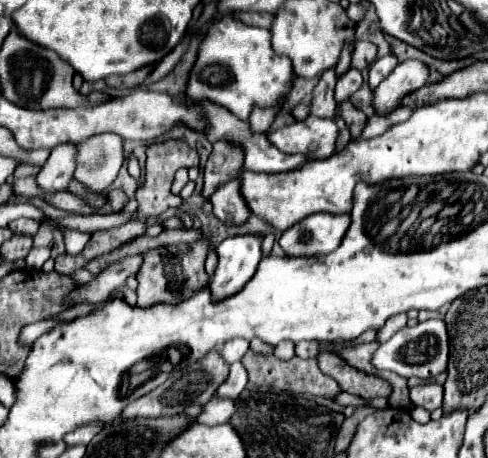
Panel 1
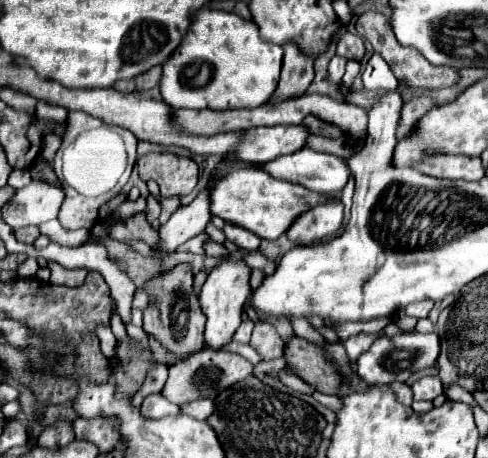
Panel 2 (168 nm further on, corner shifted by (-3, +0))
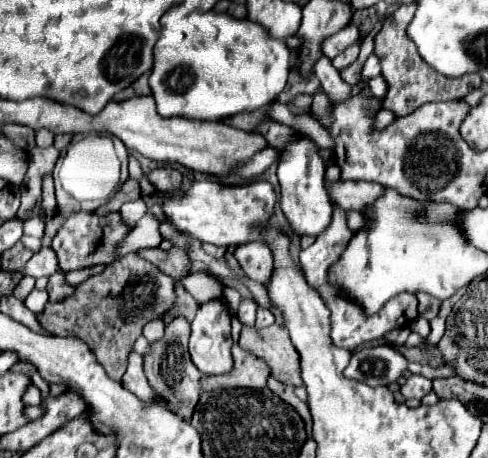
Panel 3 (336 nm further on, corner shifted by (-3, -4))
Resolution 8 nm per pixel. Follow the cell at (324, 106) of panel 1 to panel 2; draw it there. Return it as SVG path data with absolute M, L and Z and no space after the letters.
M333 56L331 58L331 62L329 62L329 80L333 84L339 84L341 82L341 78L345 74L345 64L347 64L347 60L341 58L341 56Z

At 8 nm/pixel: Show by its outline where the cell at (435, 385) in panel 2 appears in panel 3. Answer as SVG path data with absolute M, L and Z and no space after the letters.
M409 376L407 382L401 386L401 394L405 398L417 398L417 400L421 400L431 390L433 390L433 382L423 376Z

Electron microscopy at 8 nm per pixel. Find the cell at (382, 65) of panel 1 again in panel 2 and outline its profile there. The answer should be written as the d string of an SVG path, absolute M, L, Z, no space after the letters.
M373 54L367 62L363 84L367 90L395 90L395 86L399 86L391 68L387 66L387 62L383 62L383 58L379 58L379 54Z

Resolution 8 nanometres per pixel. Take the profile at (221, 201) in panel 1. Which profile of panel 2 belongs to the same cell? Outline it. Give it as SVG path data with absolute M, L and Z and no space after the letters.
M225 226L225 236L229 242L233 242L235 246L243 248L243 250L249 250L249 252L255 252L261 244L261 238L251 234L249 230L243 230L239 226Z

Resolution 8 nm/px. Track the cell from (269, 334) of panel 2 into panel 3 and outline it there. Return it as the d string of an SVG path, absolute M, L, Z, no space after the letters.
M259 308L259 310L257 310L257 322L255 322L255 328L257 328L257 330L267 328L267 326L271 326L273 322L275 322L275 318L273 318L273 314L271 314L267 308Z

